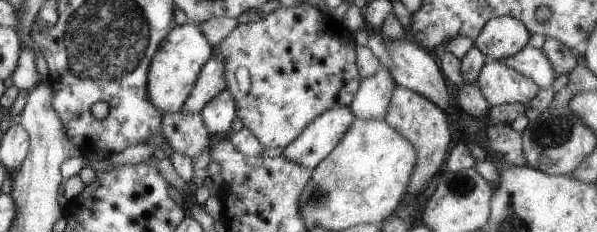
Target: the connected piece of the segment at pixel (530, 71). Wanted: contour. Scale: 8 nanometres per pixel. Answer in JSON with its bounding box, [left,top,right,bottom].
[502,45,557,88]

